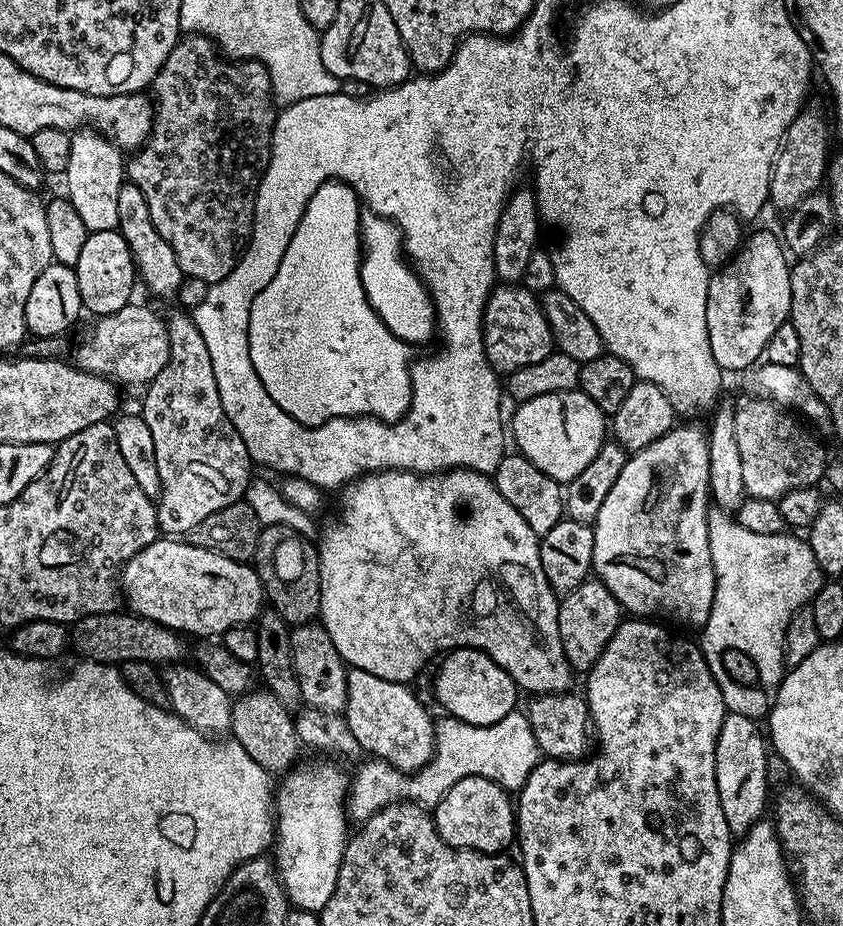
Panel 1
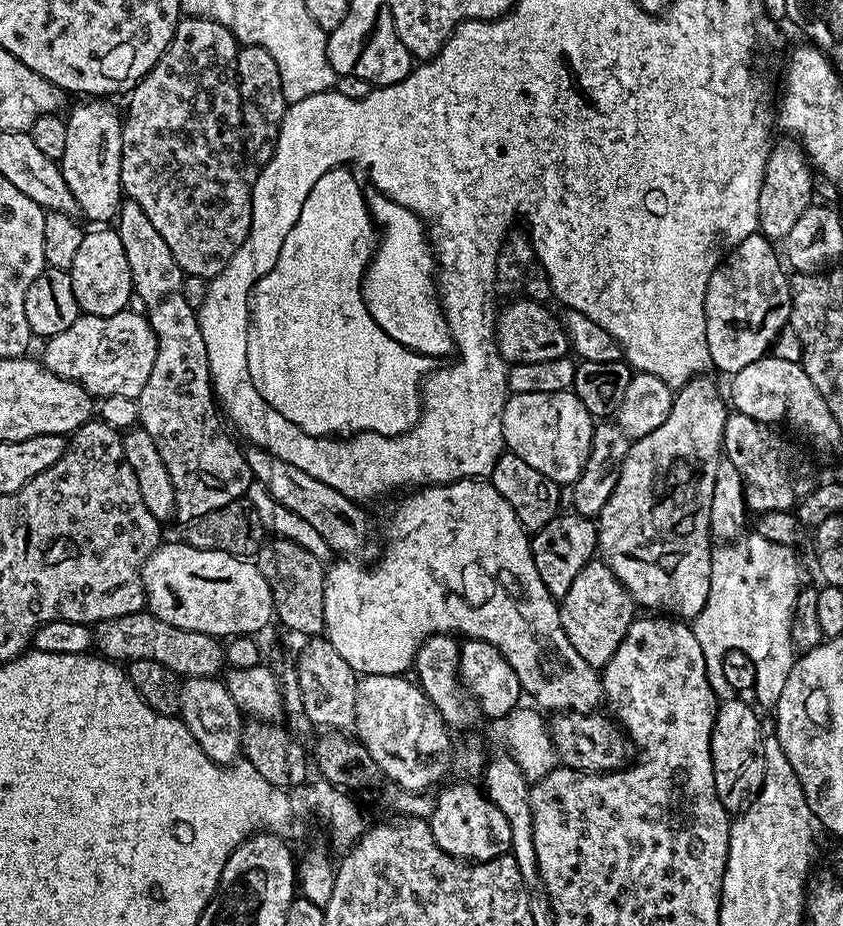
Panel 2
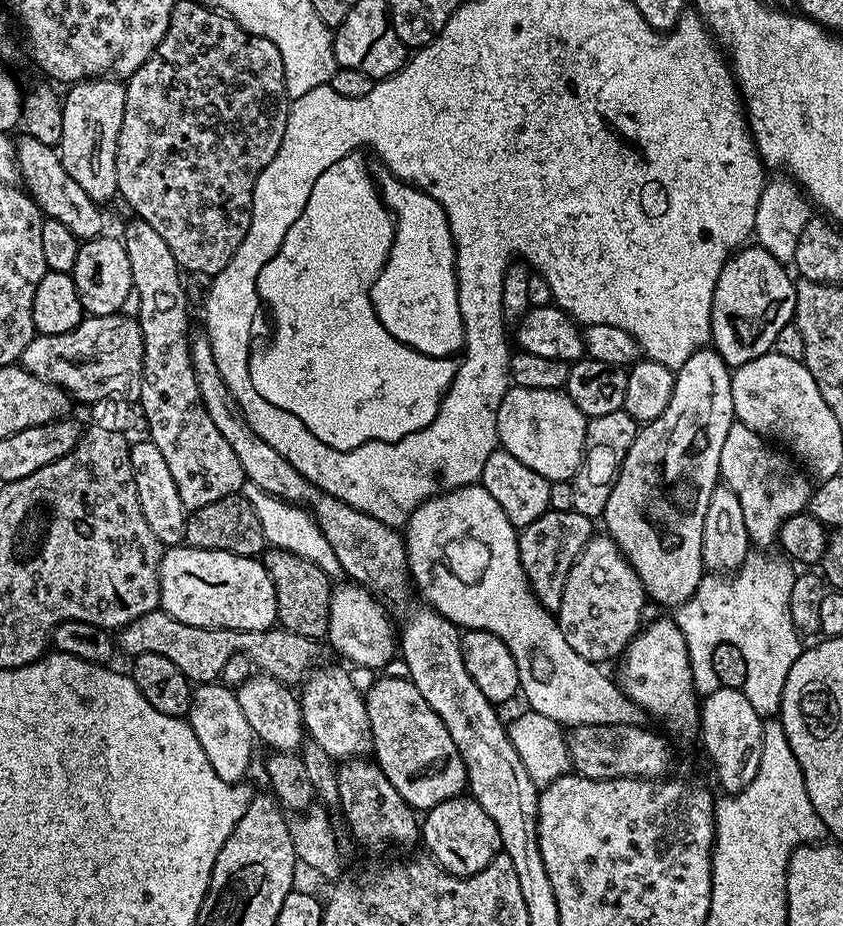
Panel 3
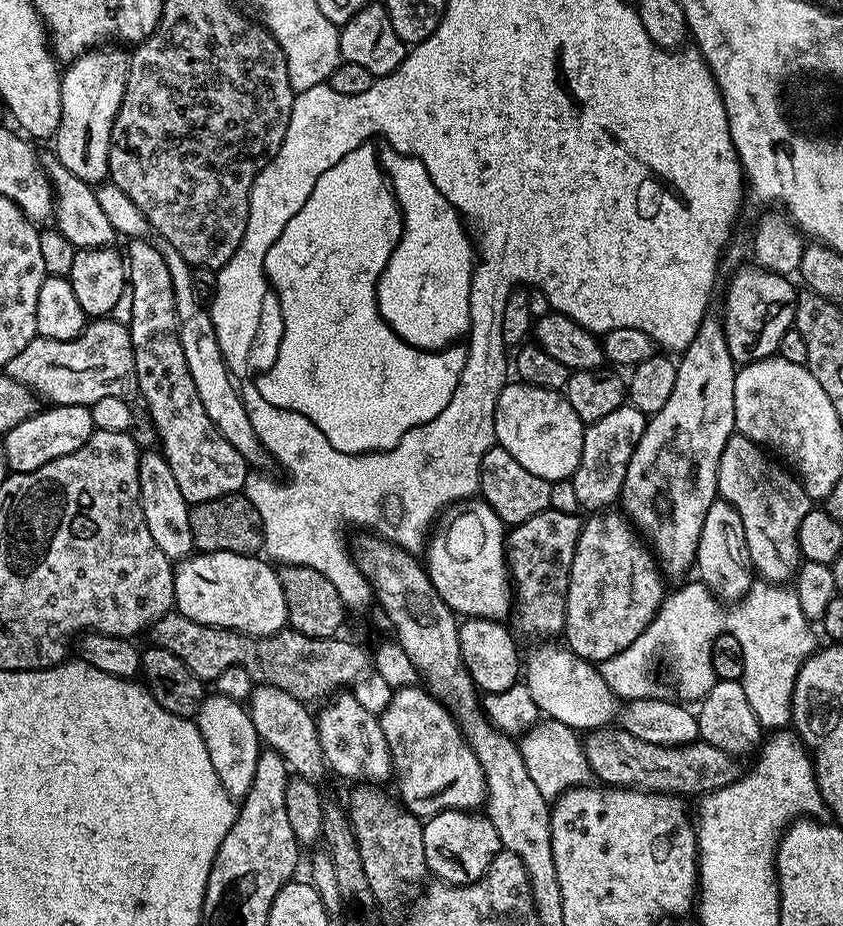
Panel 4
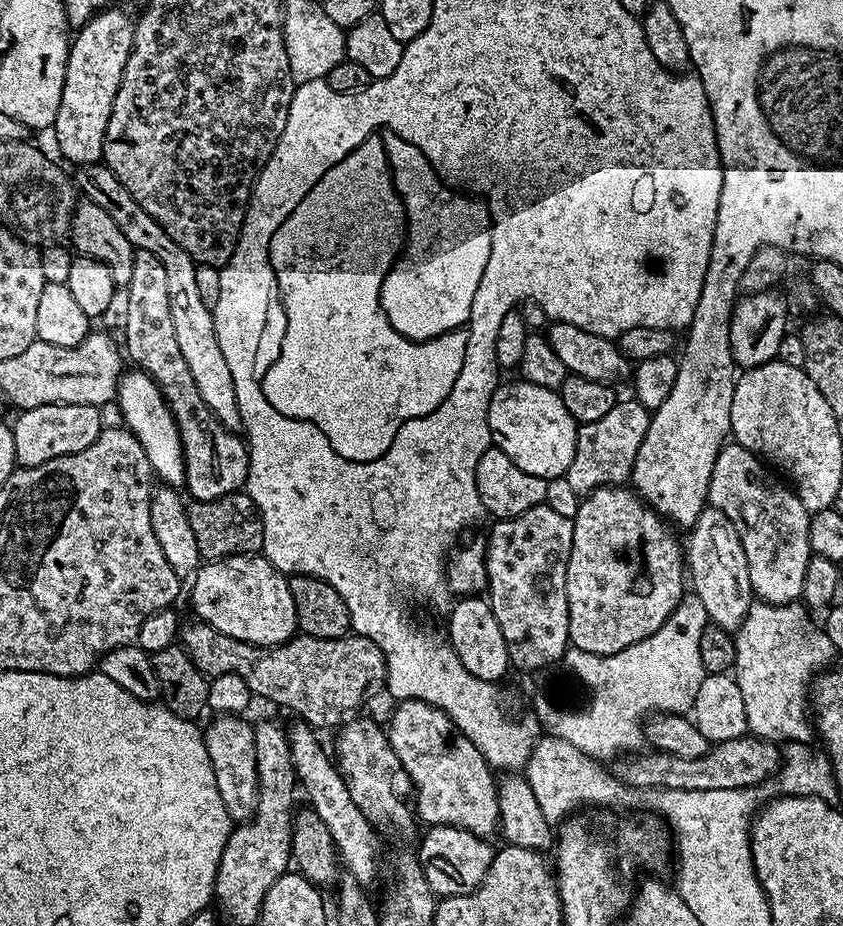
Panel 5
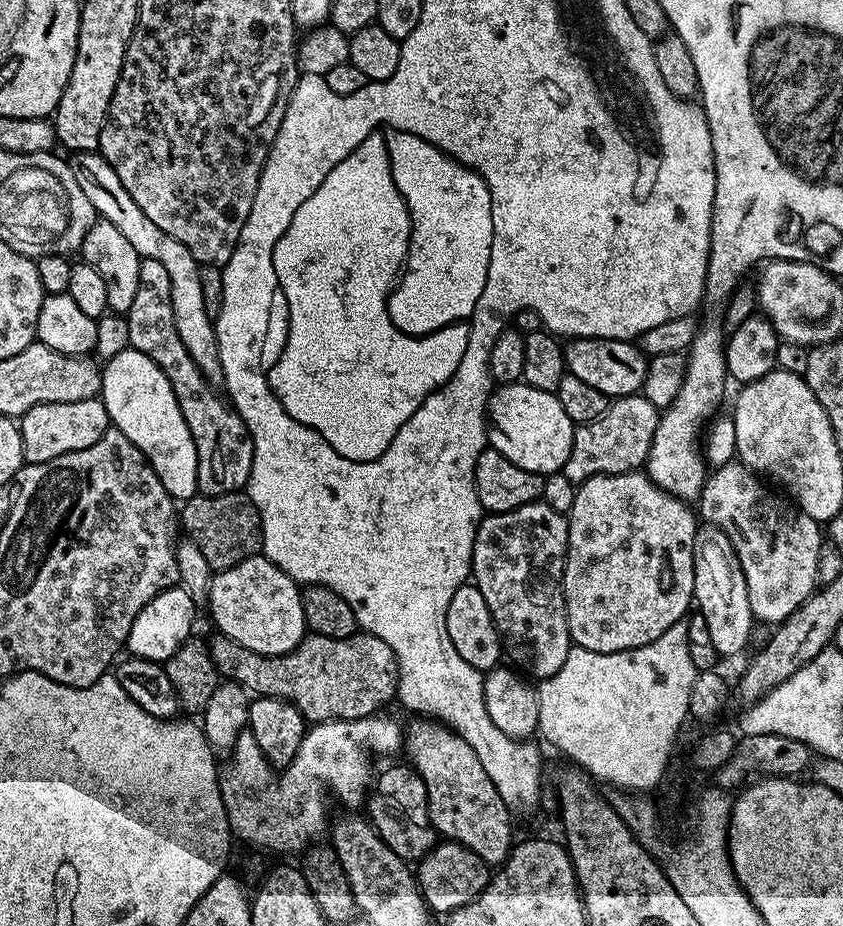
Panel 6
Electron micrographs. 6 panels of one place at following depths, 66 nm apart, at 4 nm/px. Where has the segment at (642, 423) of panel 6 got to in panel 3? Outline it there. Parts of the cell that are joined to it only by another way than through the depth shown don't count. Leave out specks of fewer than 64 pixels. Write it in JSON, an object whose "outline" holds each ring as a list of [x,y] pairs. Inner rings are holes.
{"outline":[[[623,410],[589,419],[584,443],[584,463],[570,481],[573,488],[573,512],[593,518],[603,517],[606,502],[610,502],[610,490],[614,490],[614,482],[618,482],[620,467],[622,462],[626,462],[630,446],[634,446],[637,431],[638,421]]]}

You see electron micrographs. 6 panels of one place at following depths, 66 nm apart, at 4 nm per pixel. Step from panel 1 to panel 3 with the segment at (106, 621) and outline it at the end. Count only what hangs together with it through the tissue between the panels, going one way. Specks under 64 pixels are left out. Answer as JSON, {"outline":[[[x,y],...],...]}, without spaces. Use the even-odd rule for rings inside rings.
{"outline":[[[157,610],[150,614],[142,614],[142,618],[134,618],[118,632],[118,648],[128,658],[138,654],[162,654],[162,658],[174,662],[182,674],[192,681],[193,685],[210,684],[220,680],[222,666],[234,654],[245,652],[253,665],[261,673],[281,680],[289,686],[296,686],[317,667],[316,659],[320,656],[321,645],[310,638],[302,638],[302,634],[294,634],[290,630],[273,626],[261,632],[239,632],[229,628],[203,628],[202,626],[186,626],[186,622],[178,622],[178,618],[170,618],[170,614]]]}

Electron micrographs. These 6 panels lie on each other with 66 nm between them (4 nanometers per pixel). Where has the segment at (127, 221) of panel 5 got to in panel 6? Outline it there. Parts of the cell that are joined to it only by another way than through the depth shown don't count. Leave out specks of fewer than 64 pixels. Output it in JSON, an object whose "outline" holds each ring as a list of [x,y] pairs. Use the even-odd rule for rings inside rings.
{"outline":[[[99,151],[73,152],[67,157],[67,161],[70,170],[74,170],[78,186],[82,186],[82,194],[90,198],[90,206],[97,217],[118,226],[118,231],[129,240],[134,250],[138,250],[141,258],[159,262],[166,274],[170,274],[170,304],[174,306],[174,326],[178,330],[178,338],[182,338],[182,346],[190,350],[190,358],[194,358],[204,377],[213,386],[219,385],[224,379],[224,371],[220,365],[214,316],[211,311],[208,313],[208,300],[204,297],[201,264],[194,258],[194,254],[190,254],[190,250],[186,250],[186,246],[182,246],[182,242],[178,242],[178,238],[170,238],[166,230],[158,230],[158,226],[154,226],[154,222],[150,222],[150,218],[142,214],[138,202],[130,198],[118,174],[114,174],[114,166],[110,166],[110,162],[106,162]]]}

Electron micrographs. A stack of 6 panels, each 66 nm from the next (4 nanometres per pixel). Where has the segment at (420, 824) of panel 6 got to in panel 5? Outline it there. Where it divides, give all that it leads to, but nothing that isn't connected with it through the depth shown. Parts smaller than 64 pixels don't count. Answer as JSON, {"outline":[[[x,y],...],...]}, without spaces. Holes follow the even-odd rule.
{"outline":[[[368,718],[345,721],[337,731],[336,760],[341,775],[347,782],[351,800],[366,820],[383,839],[396,842],[408,842],[416,834],[418,825],[413,807],[404,801],[413,793],[412,780],[406,774],[398,756],[388,741],[388,733]]]}

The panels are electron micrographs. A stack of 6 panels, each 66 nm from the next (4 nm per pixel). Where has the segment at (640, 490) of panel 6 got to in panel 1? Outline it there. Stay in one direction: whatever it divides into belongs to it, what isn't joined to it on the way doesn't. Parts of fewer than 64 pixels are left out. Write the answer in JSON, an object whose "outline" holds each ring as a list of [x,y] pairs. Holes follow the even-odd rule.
{"outline":[[[586,579],[574,591],[567,593],[560,600],[558,630],[562,634],[562,650],[566,650],[569,666],[577,673],[587,674],[598,662],[602,650],[606,650],[610,638],[614,638],[621,619],[620,603],[599,579]]]}

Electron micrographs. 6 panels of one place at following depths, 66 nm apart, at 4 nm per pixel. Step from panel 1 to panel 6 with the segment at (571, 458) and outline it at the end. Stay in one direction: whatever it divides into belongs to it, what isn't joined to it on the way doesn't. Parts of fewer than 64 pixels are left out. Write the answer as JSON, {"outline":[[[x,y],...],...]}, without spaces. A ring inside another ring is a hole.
{"outline":[[[523,382],[501,384],[489,395],[486,409],[486,440],[494,450],[501,452],[514,466],[549,477],[559,473],[570,456],[574,438],[572,419],[562,410],[556,393],[534,390]]]}

